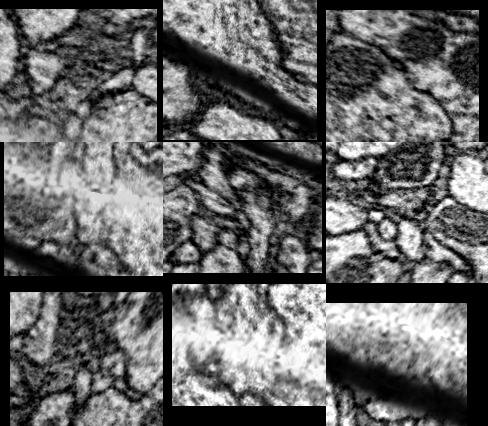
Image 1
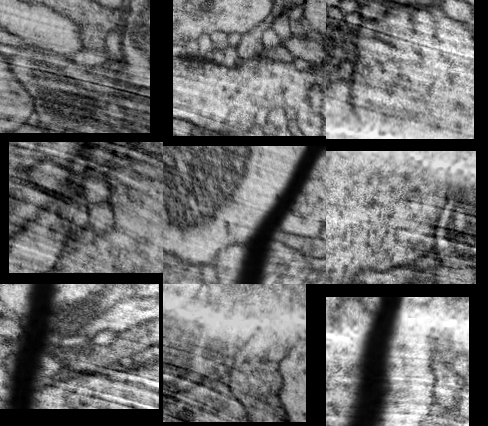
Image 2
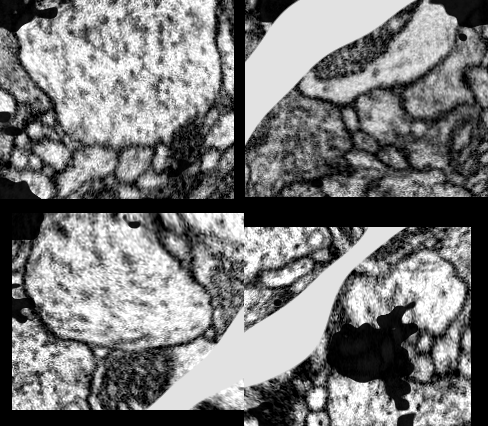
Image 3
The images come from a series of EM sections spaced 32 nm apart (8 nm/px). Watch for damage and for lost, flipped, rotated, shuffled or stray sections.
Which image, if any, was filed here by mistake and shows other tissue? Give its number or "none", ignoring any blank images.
1

